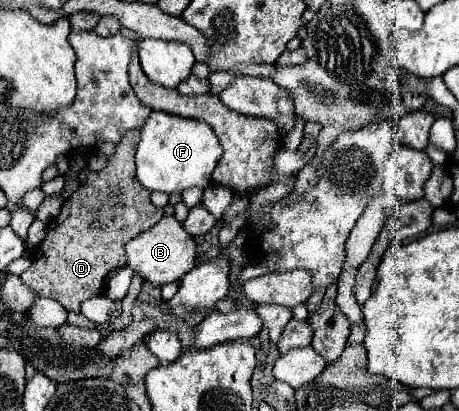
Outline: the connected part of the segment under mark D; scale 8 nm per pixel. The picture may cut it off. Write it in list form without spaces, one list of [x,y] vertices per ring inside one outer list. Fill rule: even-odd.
[[[139,129],[125,133],[121,143],[117,145],[115,155],[109,159],[109,165],[99,173],[89,173],[87,183],[69,197],[61,213],[47,225],[47,237],[37,246],[36,254],[39,256],[33,259],[33,265],[20,276],[21,281],[39,296],[58,300],[65,307],[65,311],[80,313],[83,301],[97,297],[103,289],[109,271],[127,265],[125,245],[133,237],[141,235],[145,229],[157,225],[157,221],[161,221],[163,217],[163,209],[153,207],[153,203],[149,201],[151,193],[135,181],[137,141],[139,141]]]

